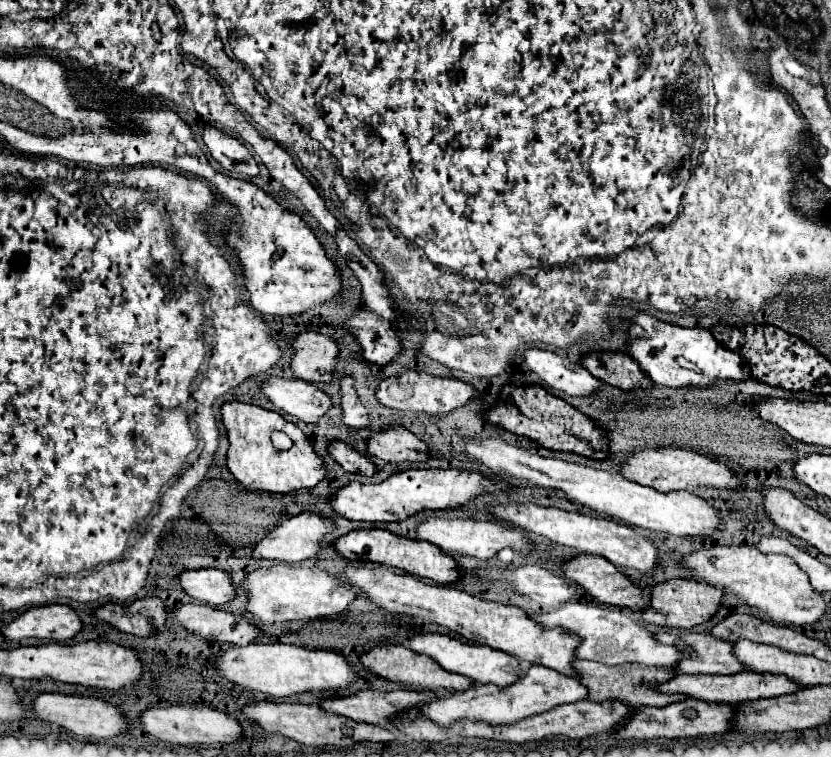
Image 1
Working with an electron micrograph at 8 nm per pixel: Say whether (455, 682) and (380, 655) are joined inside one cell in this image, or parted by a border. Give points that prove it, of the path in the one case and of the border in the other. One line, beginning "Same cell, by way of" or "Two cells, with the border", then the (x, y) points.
Same cell, by way of (418, 674)

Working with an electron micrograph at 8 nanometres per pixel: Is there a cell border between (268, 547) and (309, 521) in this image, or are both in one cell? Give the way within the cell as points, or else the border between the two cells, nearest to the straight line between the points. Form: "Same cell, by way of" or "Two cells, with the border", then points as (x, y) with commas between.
Same cell, by way of (291, 544)

